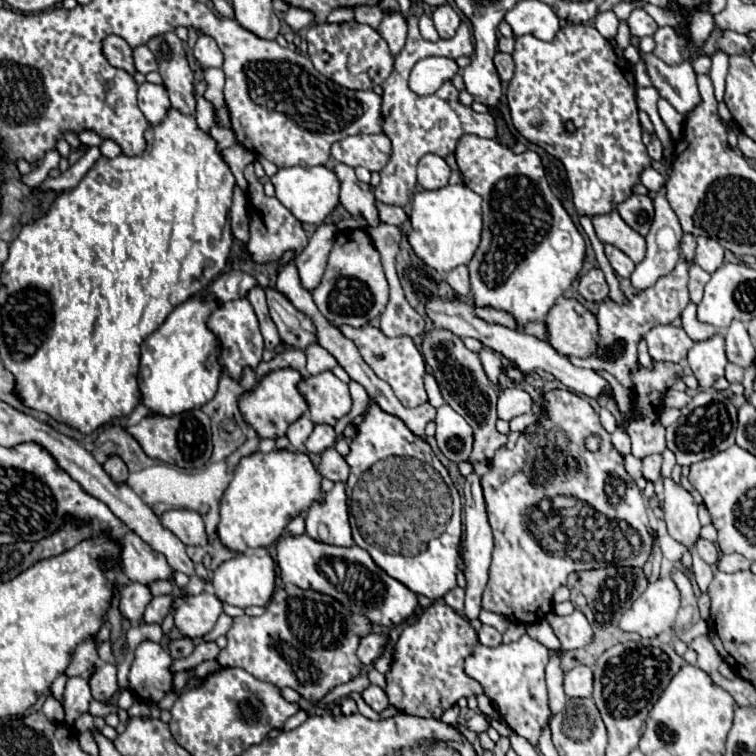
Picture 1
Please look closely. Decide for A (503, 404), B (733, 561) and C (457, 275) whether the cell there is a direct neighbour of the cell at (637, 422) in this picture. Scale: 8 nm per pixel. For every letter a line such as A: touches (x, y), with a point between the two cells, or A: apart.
A: apart
B: apart
C: apart

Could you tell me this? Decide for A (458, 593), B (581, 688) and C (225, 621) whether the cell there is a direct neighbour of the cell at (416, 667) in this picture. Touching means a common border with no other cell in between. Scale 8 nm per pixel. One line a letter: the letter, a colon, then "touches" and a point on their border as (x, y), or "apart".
A: touches (451, 607)
B: apart
C: apart

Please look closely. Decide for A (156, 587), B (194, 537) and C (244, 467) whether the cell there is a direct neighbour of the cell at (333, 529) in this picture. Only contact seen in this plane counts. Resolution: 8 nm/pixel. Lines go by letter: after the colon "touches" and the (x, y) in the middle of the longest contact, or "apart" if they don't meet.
A: apart
B: apart
C: touches (313, 503)

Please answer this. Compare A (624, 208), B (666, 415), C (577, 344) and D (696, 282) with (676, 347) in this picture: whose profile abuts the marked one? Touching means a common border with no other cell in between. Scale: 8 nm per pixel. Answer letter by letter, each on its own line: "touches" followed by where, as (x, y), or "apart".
A: apart
B: apart
C: apart
D: apart

